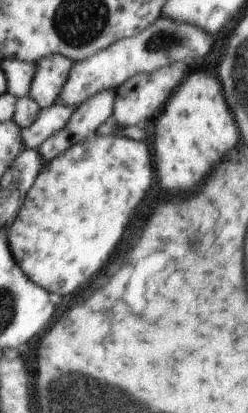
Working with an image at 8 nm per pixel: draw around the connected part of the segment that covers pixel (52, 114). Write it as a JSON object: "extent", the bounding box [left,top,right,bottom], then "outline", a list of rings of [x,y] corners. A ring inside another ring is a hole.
{"extent":[21,105,75,148],"outline":[[[53,105],[40,108],[38,119],[31,125],[21,128],[21,141],[27,148],[38,148],[51,137],[56,131],[65,127],[71,115],[75,113],[75,107],[71,105]]]}

